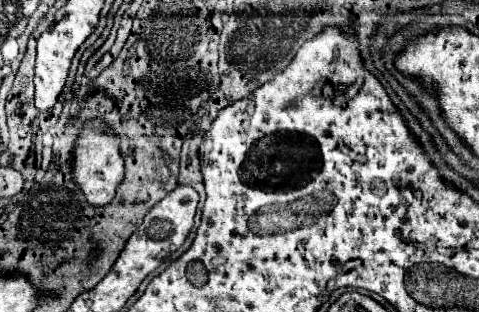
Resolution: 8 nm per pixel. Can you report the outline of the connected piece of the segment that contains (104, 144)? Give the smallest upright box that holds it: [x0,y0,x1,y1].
[72,120,124,206]

